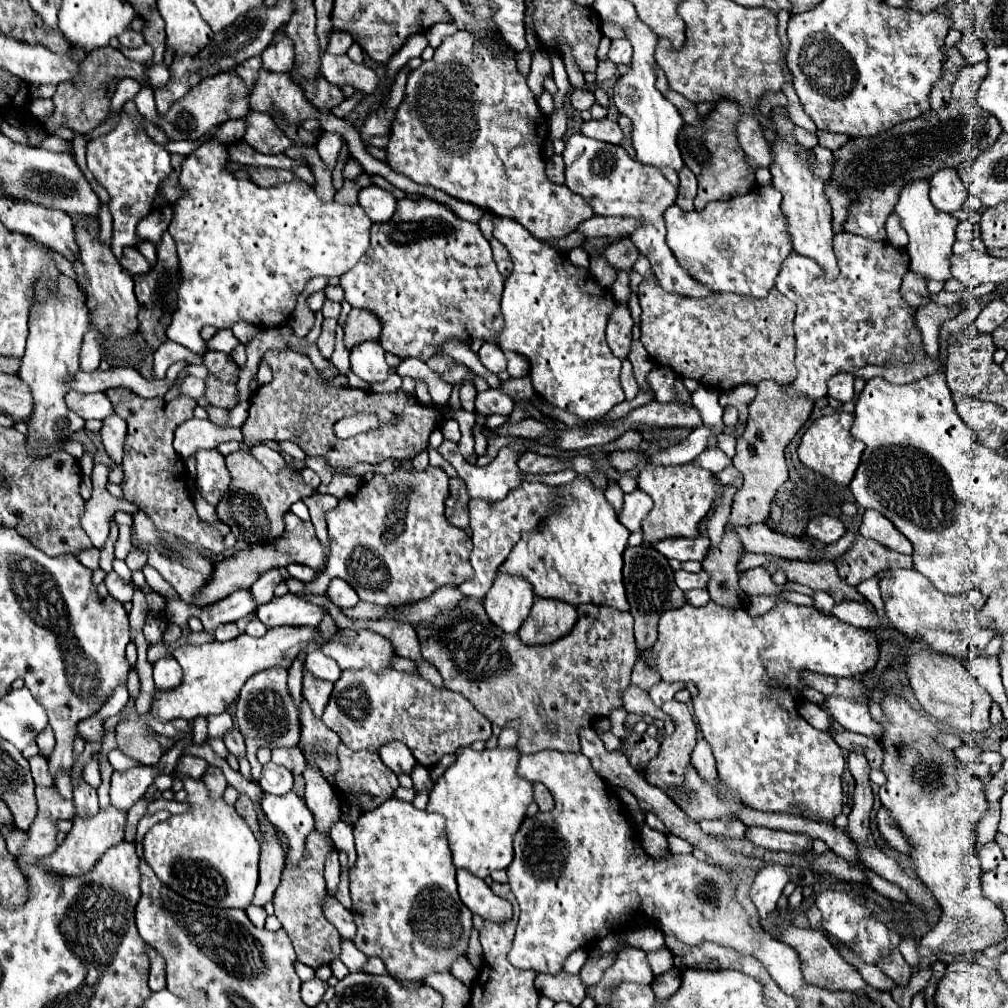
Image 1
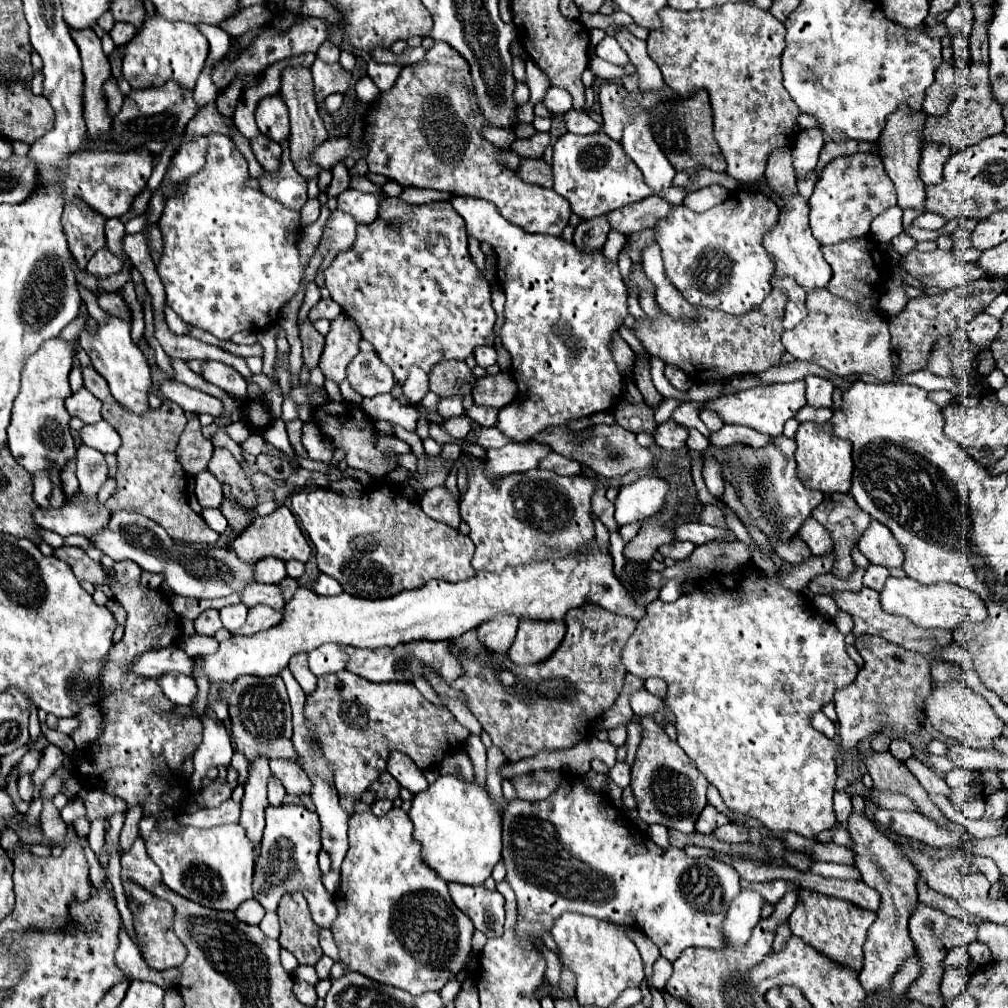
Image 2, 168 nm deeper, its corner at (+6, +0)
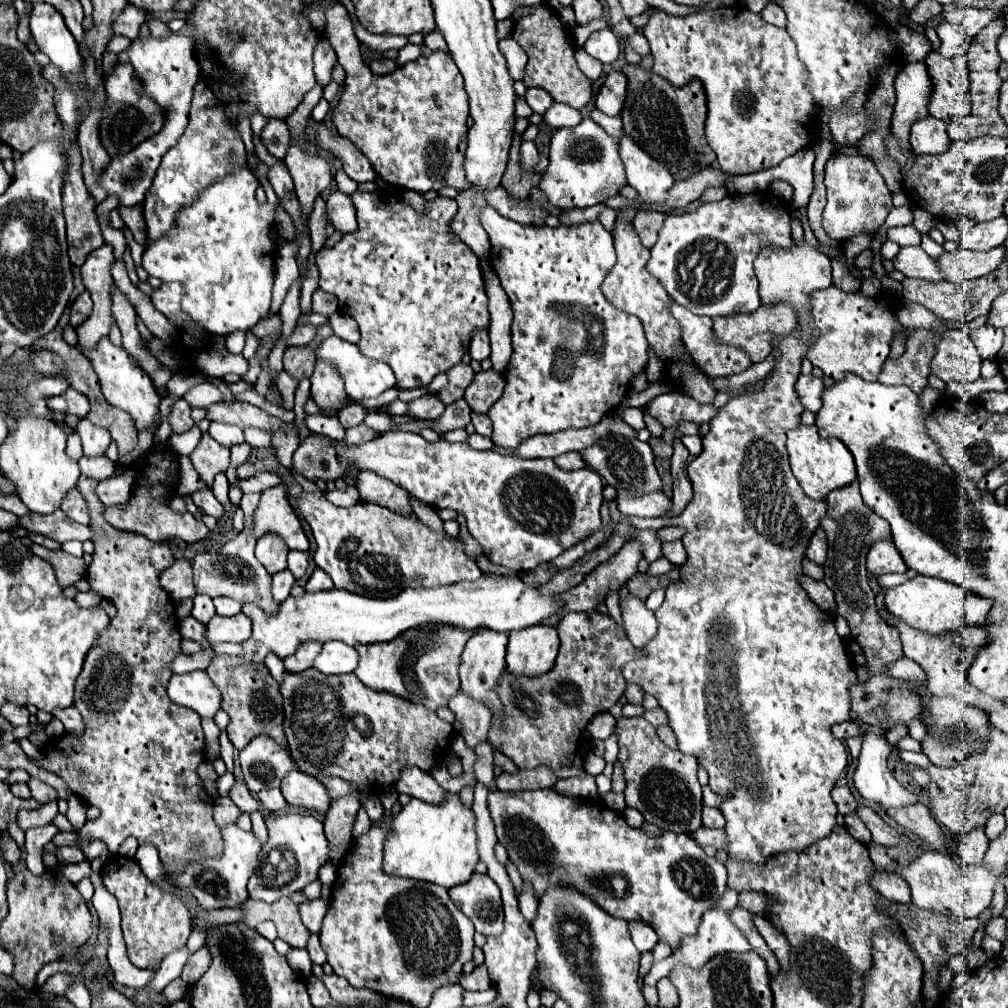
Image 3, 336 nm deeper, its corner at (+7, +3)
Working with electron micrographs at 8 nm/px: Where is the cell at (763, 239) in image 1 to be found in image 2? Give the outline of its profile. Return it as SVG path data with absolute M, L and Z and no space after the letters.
M753 189L733 191L723 203L703 213L695 213L685 205L671 207L667 217L663 221L657 221L653 229L655 241L661 245L663 251L665 273L669 275L669 281L673 281L677 289L681 289L681 293L685 295L685 299L689 299L691 305L717 307L733 315L751 311L771 293L769 281L773 277L775 261L771 259L769 251L763 247L763 235L775 227L777 215L779 215L779 207L767 195Z

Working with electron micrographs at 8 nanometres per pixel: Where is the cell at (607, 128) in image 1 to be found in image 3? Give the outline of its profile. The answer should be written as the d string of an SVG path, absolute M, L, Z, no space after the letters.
M554 102L542 118L548 126L560 128L560 126L576 126L582 120L582 114L572 106L564 106L564 104Z

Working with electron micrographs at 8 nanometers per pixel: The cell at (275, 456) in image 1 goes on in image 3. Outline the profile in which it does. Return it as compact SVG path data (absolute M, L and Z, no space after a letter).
M310 436L300 442L294 452L294 468L310 480L338 480L344 476L344 470L332 452L332 444L322 436Z

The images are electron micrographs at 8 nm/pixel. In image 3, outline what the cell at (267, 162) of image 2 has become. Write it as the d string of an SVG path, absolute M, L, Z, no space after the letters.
M278 164L278 166L272 166L270 172L268 172L268 180L276 192L276 196L280 200L284 198L290 198L292 196L292 190L294 190L294 182L292 182L292 176L290 172L286 170L284 164Z

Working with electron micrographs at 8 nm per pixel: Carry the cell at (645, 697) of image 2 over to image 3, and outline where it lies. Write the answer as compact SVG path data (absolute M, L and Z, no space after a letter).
M656 708L656 710L646 710L644 712L644 718L652 724L652 726L668 726L668 716L662 708Z

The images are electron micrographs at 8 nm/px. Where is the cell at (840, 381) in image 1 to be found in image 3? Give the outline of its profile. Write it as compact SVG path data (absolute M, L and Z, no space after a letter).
M800 374L798 382L796 382L796 392L798 392L798 398L800 398L800 404L804 406L804 410L810 410L810 412L818 412L822 408L822 392L824 392L824 384L820 378L816 376L804 376Z

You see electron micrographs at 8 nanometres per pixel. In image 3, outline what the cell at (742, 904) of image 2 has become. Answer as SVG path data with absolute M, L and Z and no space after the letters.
M708 910L704 916L702 916L702 922L698 926L698 932L694 936L686 936L682 938L680 946L672 950L672 954L660 962L654 962L650 972L644 976L645 985L656 985L660 978L668 976L676 966L690 966L694 970L702 968L706 962L710 962L714 956L718 954L728 954L728 952L748 952L750 950L750 944L746 940L746 936L730 922L728 918L728 912L720 912L720 910Z

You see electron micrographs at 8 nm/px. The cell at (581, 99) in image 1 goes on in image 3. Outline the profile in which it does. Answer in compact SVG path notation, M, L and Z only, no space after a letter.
M528 88L526 94L524 94L524 98L526 98L528 106L532 108L532 112L538 112L538 114L544 114L544 112L550 108L550 104L554 102L552 96L548 96L548 94L546 94L544 90L540 90L540 88Z

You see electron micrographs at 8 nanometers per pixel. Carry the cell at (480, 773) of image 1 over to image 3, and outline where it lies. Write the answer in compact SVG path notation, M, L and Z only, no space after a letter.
M448 794L444 804L424 804L412 798L398 816L392 818L390 834L384 840L384 872L412 880L432 882L452 888L470 880L476 856L476 832L472 810L460 804L458 794Z

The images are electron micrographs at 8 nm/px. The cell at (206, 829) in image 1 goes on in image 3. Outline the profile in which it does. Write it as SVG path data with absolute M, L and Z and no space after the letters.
M236 824L226 826L222 830L222 838L224 838L224 852L222 852L220 858L206 858L206 860L192 862L192 864L186 866L184 874L168 874L168 878L172 882L186 886L196 896L198 904L202 908L208 908L208 910L236 908L248 898L246 882L252 876L252 872L256 870L258 854L262 850L256 836L252 832L240 830Z

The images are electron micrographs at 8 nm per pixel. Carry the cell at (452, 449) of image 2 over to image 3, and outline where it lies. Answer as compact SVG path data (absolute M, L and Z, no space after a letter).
M480 434L468 436L468 444L470 444L474 450L490 450L490 448L494 448L492 440L490 440L490 438L484 438L484 436L480 436Z

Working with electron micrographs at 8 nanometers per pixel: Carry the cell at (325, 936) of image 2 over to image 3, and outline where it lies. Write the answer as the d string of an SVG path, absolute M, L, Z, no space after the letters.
M316 898L316 900L308 900L308 902L302 902L298 904L300 908L300 916L302 916L302 922L304 926L312 932L312 934L318 934L320 932L320 924L322 924L322 918L328 910L328 900L322 900L322 898Z

